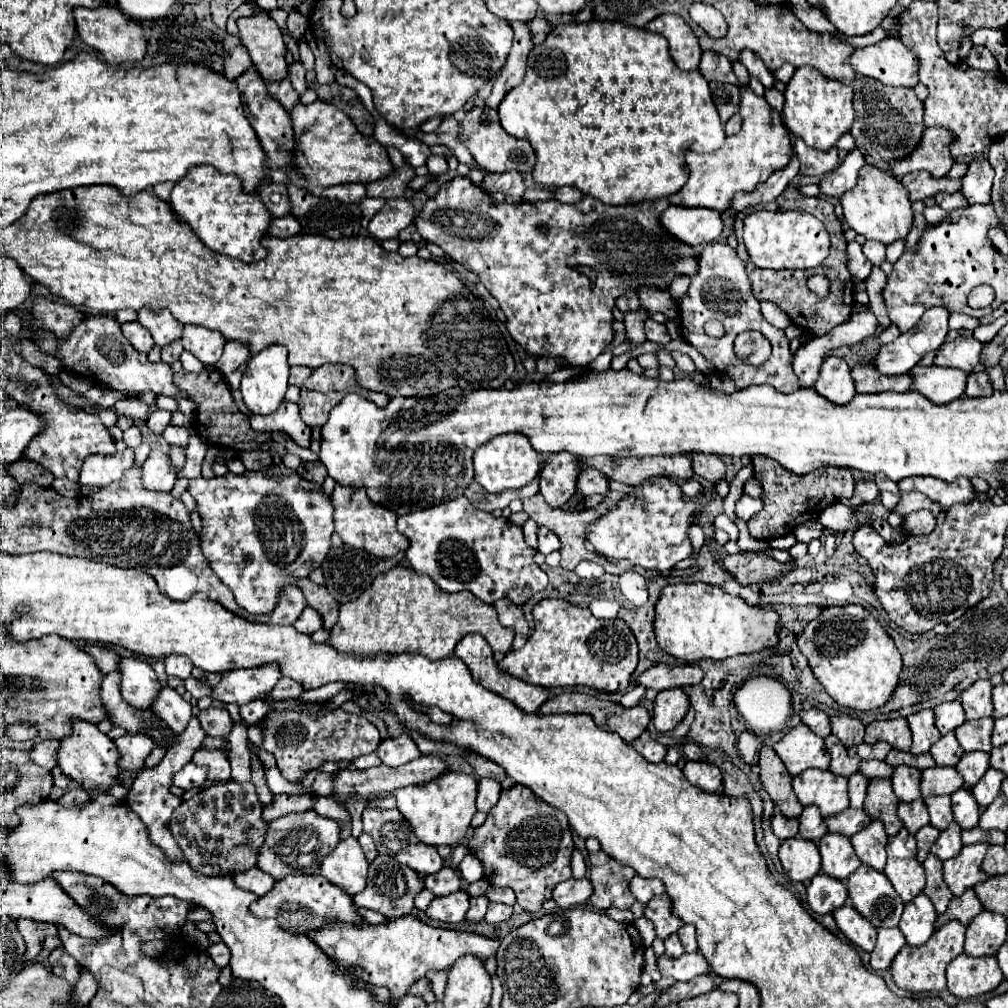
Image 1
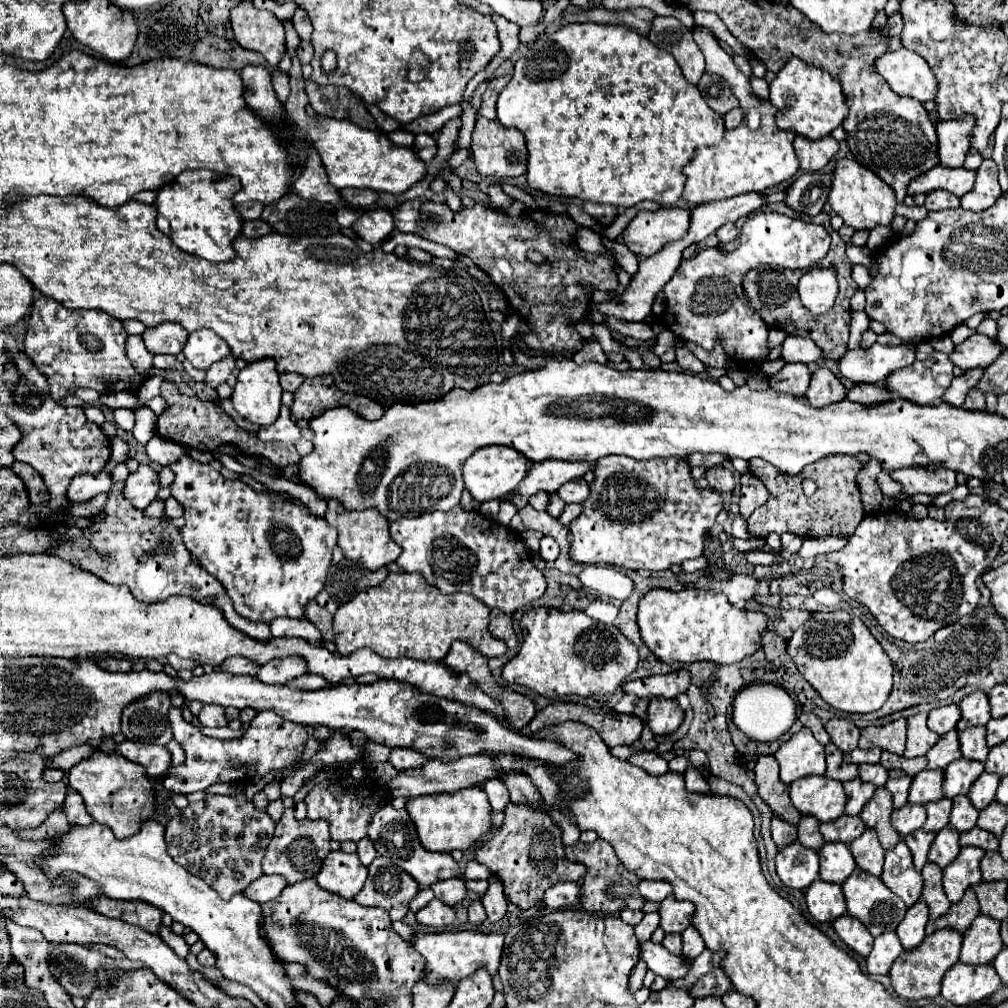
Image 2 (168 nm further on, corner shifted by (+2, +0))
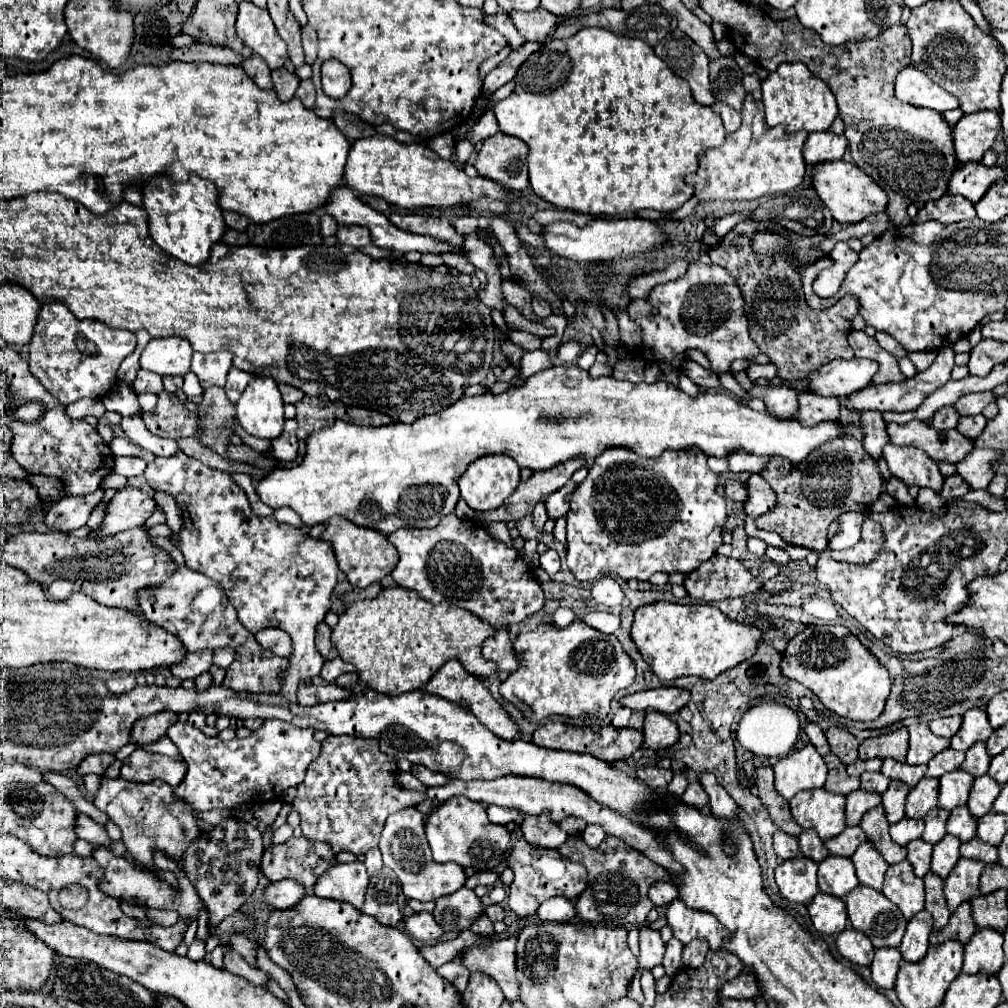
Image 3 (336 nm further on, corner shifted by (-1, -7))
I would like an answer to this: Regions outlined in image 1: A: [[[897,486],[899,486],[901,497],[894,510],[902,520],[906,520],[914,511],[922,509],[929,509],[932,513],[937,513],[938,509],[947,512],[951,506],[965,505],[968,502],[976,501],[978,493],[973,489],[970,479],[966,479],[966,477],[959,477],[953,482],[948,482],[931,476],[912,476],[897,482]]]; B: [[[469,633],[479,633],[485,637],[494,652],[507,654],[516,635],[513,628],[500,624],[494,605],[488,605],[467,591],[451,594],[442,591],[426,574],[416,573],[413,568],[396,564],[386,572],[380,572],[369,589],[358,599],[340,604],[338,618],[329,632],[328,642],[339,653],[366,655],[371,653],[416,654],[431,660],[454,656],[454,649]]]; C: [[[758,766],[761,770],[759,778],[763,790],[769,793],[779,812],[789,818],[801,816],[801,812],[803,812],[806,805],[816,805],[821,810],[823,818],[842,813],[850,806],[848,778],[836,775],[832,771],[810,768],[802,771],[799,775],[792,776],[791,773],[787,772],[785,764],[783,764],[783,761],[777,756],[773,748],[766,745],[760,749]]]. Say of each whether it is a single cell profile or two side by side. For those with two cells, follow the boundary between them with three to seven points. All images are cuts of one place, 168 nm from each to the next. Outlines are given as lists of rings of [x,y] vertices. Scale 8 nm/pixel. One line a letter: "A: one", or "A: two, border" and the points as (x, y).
A: two, border (900, 492), (922, 492), (936, 505), (937, 509)
B: one
C: two, border (793, 776), (791, 781), (792, 791), (796, 798), (804, 805)

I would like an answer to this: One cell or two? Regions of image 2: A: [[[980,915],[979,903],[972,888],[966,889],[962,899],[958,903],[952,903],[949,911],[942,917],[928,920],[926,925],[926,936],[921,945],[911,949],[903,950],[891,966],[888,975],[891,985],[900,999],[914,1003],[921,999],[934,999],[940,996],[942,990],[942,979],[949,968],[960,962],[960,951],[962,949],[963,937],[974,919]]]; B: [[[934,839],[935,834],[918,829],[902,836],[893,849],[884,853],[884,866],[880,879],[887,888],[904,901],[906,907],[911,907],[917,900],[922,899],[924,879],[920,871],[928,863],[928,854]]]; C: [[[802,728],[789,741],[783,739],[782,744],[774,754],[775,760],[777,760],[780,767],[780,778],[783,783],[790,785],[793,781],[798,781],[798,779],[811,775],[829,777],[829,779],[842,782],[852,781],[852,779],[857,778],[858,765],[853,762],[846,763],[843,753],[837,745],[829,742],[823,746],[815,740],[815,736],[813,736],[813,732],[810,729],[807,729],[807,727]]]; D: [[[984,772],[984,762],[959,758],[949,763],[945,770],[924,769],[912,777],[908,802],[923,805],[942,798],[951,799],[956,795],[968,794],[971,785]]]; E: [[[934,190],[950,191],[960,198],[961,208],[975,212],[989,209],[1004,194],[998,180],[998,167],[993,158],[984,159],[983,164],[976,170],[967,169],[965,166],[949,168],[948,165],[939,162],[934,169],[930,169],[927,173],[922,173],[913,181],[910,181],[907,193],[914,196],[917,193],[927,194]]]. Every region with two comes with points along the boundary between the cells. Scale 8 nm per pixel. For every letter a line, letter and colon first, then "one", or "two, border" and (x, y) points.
A: two, border (961, 934), (954, 928), (943, 927), (926, 936)
B: two, border (902, 837), (910, 851), (912, 863), (919, 871)
C: two, border (824, 746), (825, 761), (824, 775)
D: two, border (943, 770), (941, 788), (943, 797)
E: two, border (976, 170), (972, 187), (960, 198)

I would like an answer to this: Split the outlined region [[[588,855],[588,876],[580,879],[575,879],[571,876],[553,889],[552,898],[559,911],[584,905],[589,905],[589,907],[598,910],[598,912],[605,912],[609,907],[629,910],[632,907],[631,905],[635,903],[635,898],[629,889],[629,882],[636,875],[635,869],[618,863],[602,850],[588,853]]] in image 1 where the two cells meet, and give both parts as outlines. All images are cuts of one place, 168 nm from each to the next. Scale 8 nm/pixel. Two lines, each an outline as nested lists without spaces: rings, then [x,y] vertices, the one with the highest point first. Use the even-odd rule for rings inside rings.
[[[602,850],[588,853],[588,879],[593,884],[593,894],[588,905],[598,912],[605,912],[609,907],[629,910],[635,903],[629,882],[636,872]]]
[[[588,876],[580,879],[570,877],[559,883],[553,889],[552,898],[559,911],[576,908],[576,906],[588,905],[589,897],[593,894],[593,884]]]

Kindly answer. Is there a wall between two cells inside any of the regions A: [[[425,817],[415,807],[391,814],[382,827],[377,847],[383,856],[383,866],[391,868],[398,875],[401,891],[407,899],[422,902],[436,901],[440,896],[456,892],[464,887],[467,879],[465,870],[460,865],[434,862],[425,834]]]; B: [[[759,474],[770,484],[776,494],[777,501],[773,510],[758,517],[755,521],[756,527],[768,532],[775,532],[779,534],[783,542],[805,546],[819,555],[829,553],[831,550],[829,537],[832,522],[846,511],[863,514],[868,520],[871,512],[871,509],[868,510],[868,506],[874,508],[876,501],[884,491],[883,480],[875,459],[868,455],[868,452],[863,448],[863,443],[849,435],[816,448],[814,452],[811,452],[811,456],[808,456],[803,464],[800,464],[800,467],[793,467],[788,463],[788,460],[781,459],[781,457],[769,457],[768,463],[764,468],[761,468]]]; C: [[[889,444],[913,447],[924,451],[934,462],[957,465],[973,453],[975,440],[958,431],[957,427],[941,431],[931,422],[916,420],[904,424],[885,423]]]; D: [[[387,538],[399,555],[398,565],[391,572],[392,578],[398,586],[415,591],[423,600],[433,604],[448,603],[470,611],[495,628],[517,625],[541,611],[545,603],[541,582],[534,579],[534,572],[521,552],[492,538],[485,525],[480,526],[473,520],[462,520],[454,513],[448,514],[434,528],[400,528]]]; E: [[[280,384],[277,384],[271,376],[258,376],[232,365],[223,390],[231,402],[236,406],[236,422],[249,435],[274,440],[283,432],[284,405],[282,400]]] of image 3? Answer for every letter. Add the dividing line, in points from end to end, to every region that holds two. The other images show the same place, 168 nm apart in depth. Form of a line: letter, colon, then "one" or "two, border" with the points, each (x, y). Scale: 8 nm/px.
A: one
B: one
C: one
D: one
E: two, border (253, 375), (235, 401), (235, 404)

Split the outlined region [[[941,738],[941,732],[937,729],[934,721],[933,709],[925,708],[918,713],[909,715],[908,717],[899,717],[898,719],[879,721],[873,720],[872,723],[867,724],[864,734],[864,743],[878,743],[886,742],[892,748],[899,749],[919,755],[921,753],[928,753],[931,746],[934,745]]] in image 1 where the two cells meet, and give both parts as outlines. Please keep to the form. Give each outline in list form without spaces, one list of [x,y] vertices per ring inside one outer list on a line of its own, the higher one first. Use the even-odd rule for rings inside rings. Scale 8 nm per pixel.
[[[925,708],[906,718],[912,733],[910,753],[928,753],[931,746],[941,738],[941,732],[935,725],[933,709]]]
[[[907,718],[879,721],[873,720],[867,724],[864,734],[864,743],[886,742],[892,748],[899,751],[910,752],[912,744],[912,733]]]

